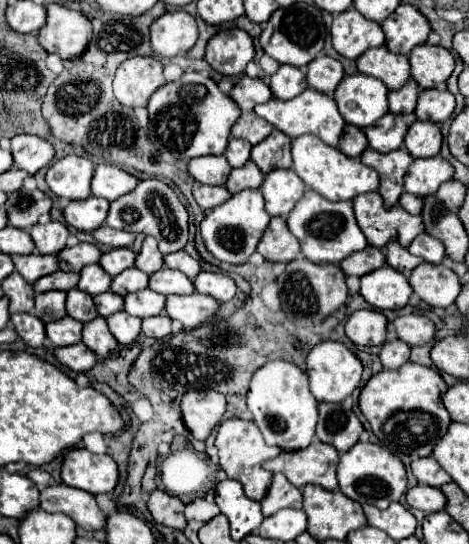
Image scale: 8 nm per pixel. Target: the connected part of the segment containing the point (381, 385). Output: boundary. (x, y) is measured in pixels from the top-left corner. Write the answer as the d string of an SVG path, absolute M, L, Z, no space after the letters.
M409 361L399 369L383 369L373 375L359 393L359 409L369 421L375 437L391 453L427 457L451 423L451 417L441 403L445 391L447 385L441 379L439 371Z

